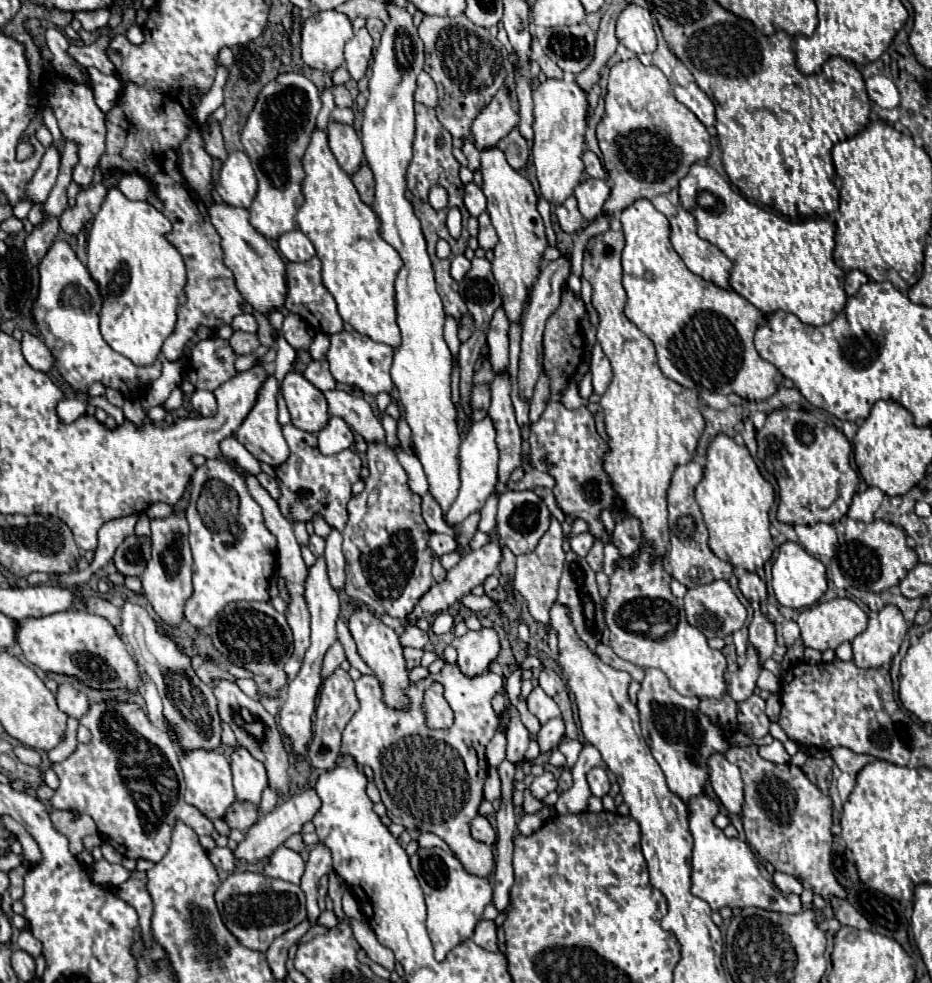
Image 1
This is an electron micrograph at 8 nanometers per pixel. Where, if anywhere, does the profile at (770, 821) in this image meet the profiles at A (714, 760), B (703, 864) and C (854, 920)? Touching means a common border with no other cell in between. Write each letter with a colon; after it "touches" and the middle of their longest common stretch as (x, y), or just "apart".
A: touches (741, 779)
B: touches (755, 852)
C: touches (837, 897)

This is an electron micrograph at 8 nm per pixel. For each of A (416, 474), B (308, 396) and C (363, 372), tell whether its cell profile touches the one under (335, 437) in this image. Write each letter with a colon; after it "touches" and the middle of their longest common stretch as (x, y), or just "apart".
A: apart
B: touches (324, 425)
C: apart

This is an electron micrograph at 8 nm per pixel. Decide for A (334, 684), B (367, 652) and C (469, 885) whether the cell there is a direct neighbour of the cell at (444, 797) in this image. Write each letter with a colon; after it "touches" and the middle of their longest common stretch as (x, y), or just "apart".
A: touches (351, 718)
B: touches (383, 696)
C: touches (465, 868)

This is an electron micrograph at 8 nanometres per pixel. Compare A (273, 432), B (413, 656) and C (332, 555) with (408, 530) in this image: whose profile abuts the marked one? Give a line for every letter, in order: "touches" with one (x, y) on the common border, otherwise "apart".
A: apart
B: apart
C: touches (344, 560)

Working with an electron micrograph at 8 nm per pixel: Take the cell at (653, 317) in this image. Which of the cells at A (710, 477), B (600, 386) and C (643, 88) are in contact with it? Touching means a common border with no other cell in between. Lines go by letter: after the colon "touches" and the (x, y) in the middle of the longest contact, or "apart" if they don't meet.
A: apart
B: apart
C: touches (633, 202)

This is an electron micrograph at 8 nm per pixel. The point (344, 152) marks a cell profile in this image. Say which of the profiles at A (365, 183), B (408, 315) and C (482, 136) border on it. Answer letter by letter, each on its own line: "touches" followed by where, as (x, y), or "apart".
A: touches (359, 168)
B: touches (362, 146)
C: apart

